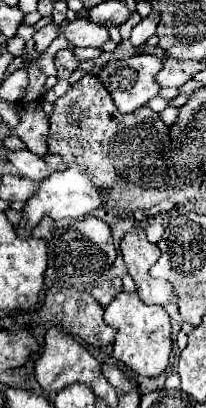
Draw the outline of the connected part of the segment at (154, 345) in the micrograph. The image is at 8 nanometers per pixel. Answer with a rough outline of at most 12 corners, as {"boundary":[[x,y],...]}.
{"boundary":[[122,291],[104,309],[114,357],[146,377],[168,367],[170,317]]}

